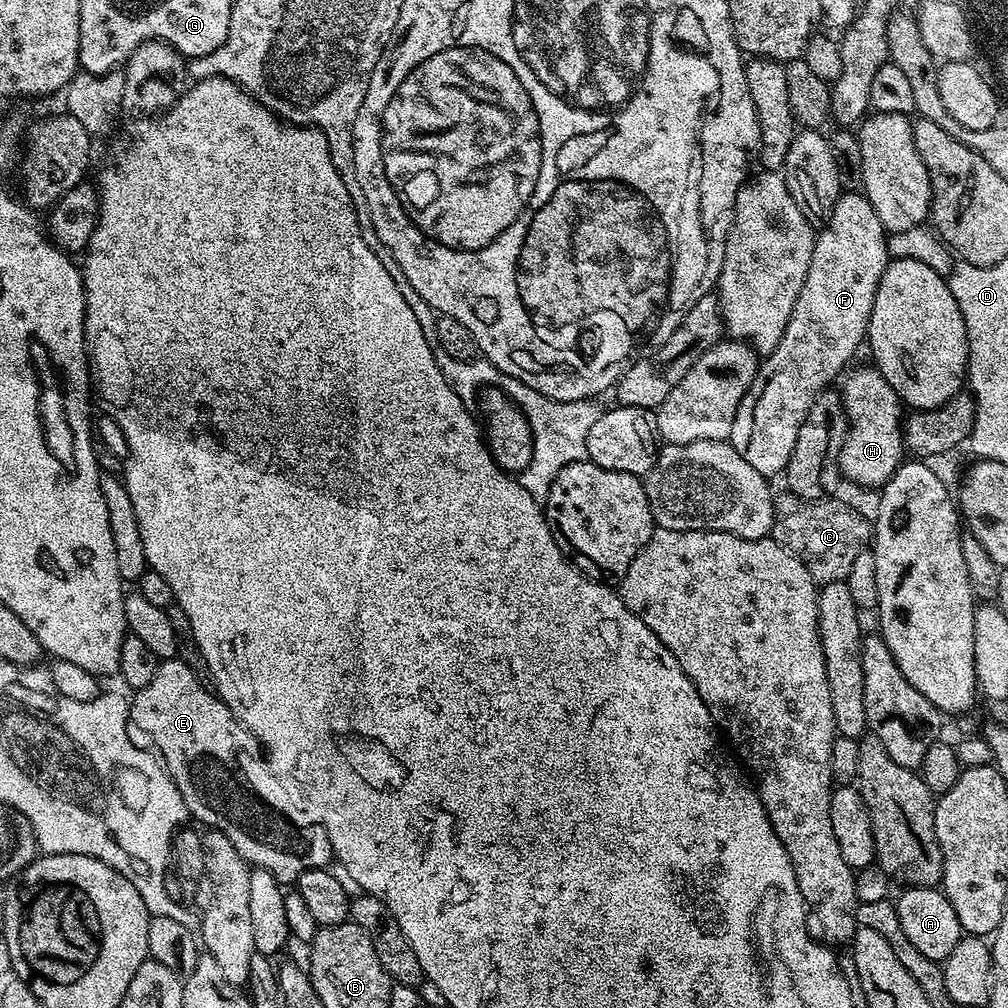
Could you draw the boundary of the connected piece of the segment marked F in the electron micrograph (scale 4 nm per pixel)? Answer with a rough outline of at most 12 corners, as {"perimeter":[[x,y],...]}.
{"perimeter":[[845,191],[816,232],[786,334],[759,361],[732,448],[787,468],[816,395],[865,343],[889,263]]}

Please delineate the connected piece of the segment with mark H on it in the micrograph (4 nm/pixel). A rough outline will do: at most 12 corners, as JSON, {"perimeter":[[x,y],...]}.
{"perimeter":[[874,366],[839,384],[840,472],[879,489],[906,460],[902,401]]}

